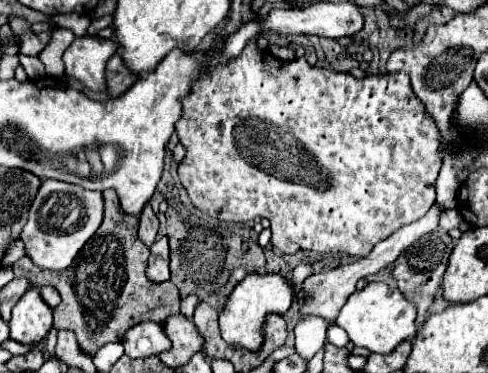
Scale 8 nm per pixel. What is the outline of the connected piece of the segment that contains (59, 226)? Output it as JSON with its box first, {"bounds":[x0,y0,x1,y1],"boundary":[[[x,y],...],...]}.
{"bounds":[20,180,104,270],"boundary":[[[42,180],[42,186],[28,210],[28,222],[20,234],[26,256],[44,270],[64,270],[86,240],[98,230],[104,216],[102,192],[86,190],[60,180]]]}

